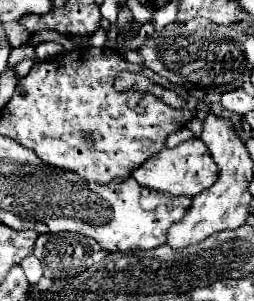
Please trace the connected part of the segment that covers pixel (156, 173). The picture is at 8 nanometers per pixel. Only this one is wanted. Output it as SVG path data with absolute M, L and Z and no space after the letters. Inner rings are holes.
M190 139L180 143L174 149L162 149L152 159L144 161L136 171L132 171L132 177L142 187L150 187L172 195L196 197L216 181L216 165L212 163L212 157L208 155L208 149L204 147L204 143L200 139Z

